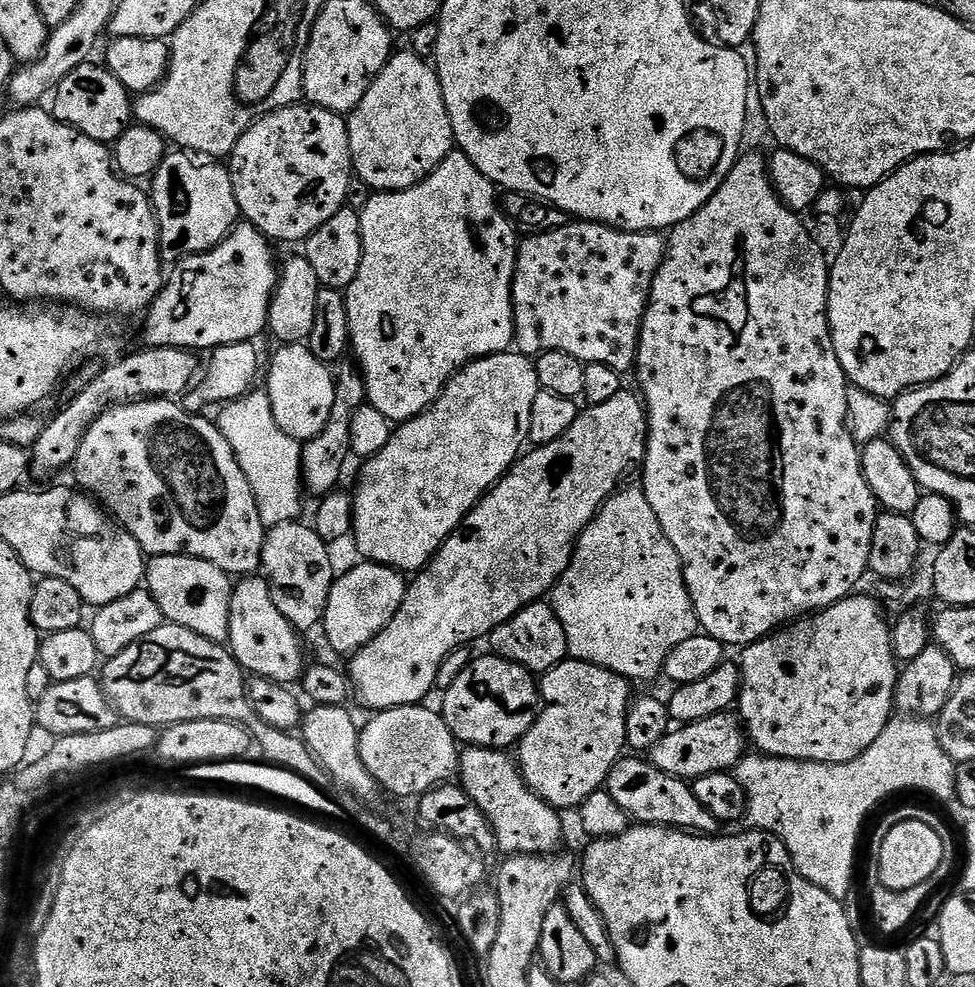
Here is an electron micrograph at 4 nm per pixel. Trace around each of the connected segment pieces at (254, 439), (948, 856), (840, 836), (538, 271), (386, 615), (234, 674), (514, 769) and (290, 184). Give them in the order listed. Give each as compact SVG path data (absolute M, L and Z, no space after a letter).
M251 390L244 396L225 403L223 407L219 409L220 417L215 417L214 423L219 428L222 438L226 438L226 442L230 442L230 450L234 450L234 458L238 458L238 466L242 466L242 474L246 474L246 482L250 482L250 490L254 490L254 498L256 499L256 505L258 506L258 514L262 518L265 529L271 529L278 526L280 523L290 523L292 521L299 521L301 519L300 507L303 506L304 500L300 497L302 493L302 477L300 475L300 450L302 447L301 441L290 438L290 434L286 434L286 430L282 430L282 426L278 426L278 421L274 418L274 406L270 406L270 398L267 391Z
M920 812L918 819L926 822L934 834L942 838L942 862L926 882L914 886L910 890L890 890L878 878L873 879L872 884L872 920L876 928L884 936L901 936L904 942L917 940L919 936L929 931L928 927L937 923L939 914L947 902L952 888L952 875L957 875L958 860L956 864L956 844L958 848L958 836L952 833L952 828L936 812Z
M904 716L889 720L874 743L850 762L823 764L745 754L736 764L734 774L742 782L742 790L746 790L747 823L752 823L749 825L753 829L777 836L802 878L844 902L852 892L860 827L872 807L907 788L929 792L936 800L955 801L956 769L946 750L942 750L937 725L928 718Z
M576 220L569 222L558 230L549 232L532 232L519 241L516 250L516 269L514 270L514 282L512 283L512 305L514 306L514 318L516 319L515 347L529 358L535 358L541 352L553 352L562 350L566 354L574 354L583 364L601 364L610 366L614 371L627 374L636 367L636 355L640 349L640 327L644 321L644 312L648 309L648 299L654 286L654 278L664 261L666 240L659 232L624 232L621 228L611 228L605 224L596 224L592 220Z
M360 562L357 568L350 569L345 576L337 575L322 621L329 646L336 652L347 654L355 654L362 646L366 646L366 642L373 640L392 621L394 614L400 612L408 586L405 573L388 568L385 564Z
M165 622L162 626L158 626L158 630L146 634L146 638L126 646L126 650L122 650L122 654L107 657L103 668L104 693L108 696L108 701L116 707L117 713L127 723L149 724L160 728L169 724L181 724L195 720L229 720L247 728L248 735L254 741L255 747L260 752L264 751L262 756L267 763L275 764L300 775L318 789L327 789L327 784L330 784L328 773L316 761L316 756L308 749L303 738L262 722L262 718L254 710L248 697L246 673L224 644L216 644L210 638L202 638L202 634L194 634L194 630L186 630L186 626Z
M467 747L460 757L461 787L486 814L503 855L549 855L559 849L562 840L561 813L530 790L519 765L508 755L503 749Z
M301 102L290 108L280 108L268 116L261 116L251 124L234 146L226 167L232 173L234 198L240 207L240 215L247 223L269 240L308 239L322 222L330 222L334 214L348 203L348 191L354 179L347 119L339 112L309 106Z

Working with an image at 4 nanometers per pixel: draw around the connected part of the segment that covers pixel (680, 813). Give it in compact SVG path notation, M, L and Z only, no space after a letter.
M621 758L613 766L608 775L606 791L622 810L637 825L654 824L658 828L678 828L693 834L716 834L721 831L720 821L694 798L691 783L681 780L678 776L671 776L655 768L647 759Z

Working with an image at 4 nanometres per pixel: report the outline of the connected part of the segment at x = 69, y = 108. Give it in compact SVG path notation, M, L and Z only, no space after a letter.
M100 62L83 64L66 74L66 78L62 78L62 82L56 87L51 100L50 111L63 124L77 128L82 134L109 146L115 145L116 139L134 120L133 97L126 86L122 86L122 82L118 82L118 78L114 78L108 67Z

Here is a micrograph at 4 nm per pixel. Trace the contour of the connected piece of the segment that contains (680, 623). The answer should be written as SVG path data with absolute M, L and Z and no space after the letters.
M639 487L626 488L616 491L604 503L598 510L596 517L588 523L586 530L580 535L580 539L576 542L576 548L572 552L570 566L551 590L550 603L554 614L558 614L558 622L562 622L562 630L566 630L566 646L571 659L590 662L594 666L602 666L614 674L624 676L630 682L637 682L636 680L652 680L656 675L659 677L663 673L666 658L670 658L670 650L674 650L674 646L678 646L678 642L686 642L686 638L697 635L698 625L696 611L684 581L684 567L678 558L678 550L674 550L670 538L666 538L666 534L662 530L662 522L658 522L658 514L654 514L644 491Z

